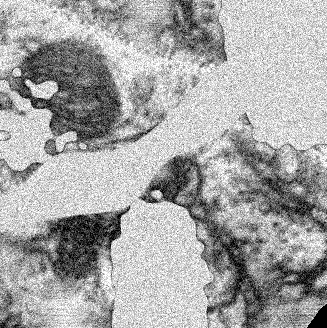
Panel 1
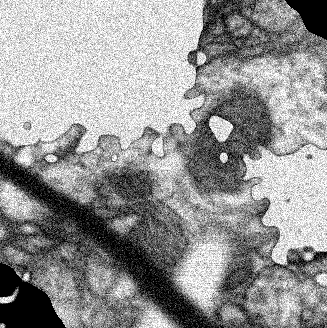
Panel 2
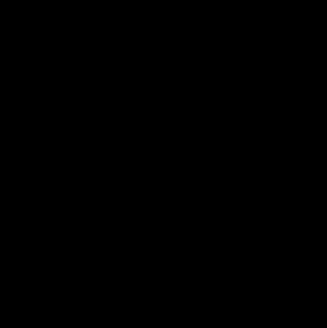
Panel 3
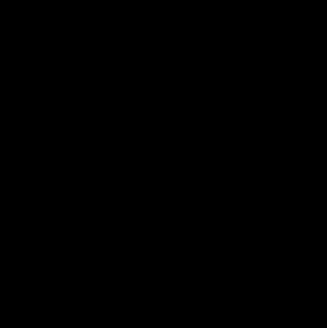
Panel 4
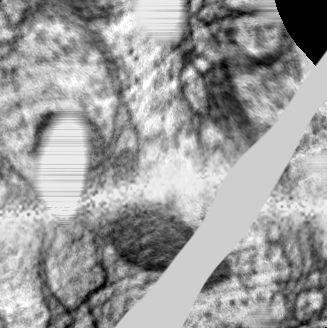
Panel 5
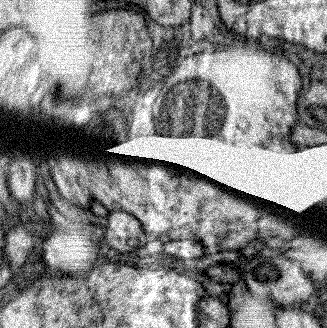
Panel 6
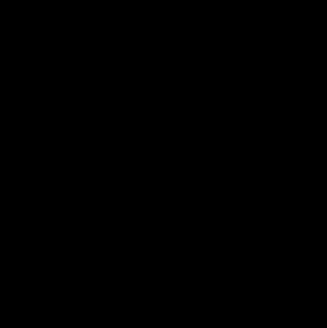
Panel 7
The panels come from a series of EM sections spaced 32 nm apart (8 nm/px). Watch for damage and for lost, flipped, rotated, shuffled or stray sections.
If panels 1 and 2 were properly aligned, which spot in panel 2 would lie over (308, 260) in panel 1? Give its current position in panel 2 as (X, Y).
(13, 210)

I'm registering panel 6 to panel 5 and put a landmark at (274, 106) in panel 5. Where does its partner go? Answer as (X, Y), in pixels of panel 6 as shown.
(161, 290)

